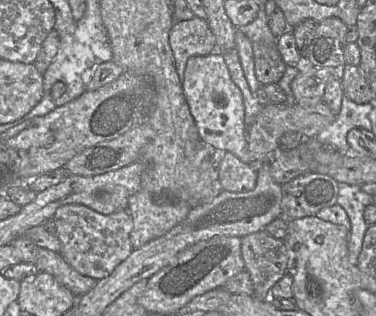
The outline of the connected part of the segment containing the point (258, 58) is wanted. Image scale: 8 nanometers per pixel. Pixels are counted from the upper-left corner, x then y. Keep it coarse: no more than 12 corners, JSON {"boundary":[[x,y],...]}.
{"boundary":[[252,43],[257,80],[279,83],[287,68],[277,44]]}

